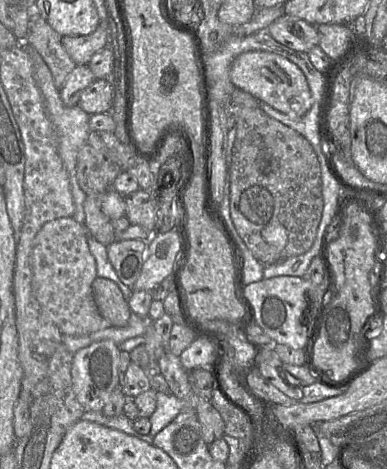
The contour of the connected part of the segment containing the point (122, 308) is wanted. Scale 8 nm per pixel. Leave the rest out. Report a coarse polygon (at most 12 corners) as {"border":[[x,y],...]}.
{"border":[[97,276],[92,293],[111,326],[127,326],[132,311],[116,283]]}

